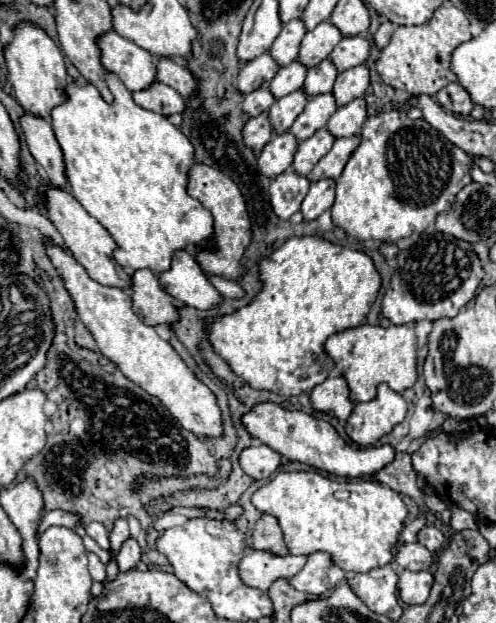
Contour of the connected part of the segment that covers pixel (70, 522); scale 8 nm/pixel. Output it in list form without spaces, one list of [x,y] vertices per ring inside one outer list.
[[[52,510],[52,512],[44,512],[40,524],[38,524],[38,530],[36,534],[40,536],[46,528],[50,526],[66,526],[66,528],[74,528],[76,524],[80,522],[80,518],[76,514],[70,514],[70,512],[60,512],[60,510]]]

